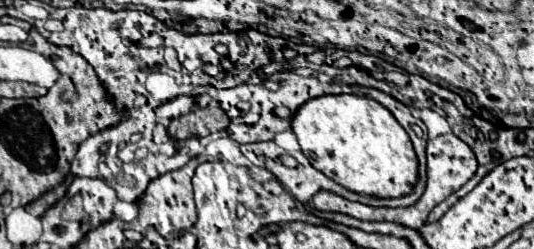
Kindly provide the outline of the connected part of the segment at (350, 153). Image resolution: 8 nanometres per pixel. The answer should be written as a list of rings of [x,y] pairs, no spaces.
[[[340,93],[322,95],[306,101],[292,115],[292,133],[298,137],[298,143],[306,159],[326,177],[334,179],[350,191],[374,197],[402,197],[412,191],[418,179],[418,161],[408,133],[384,105],[366,95]]]

